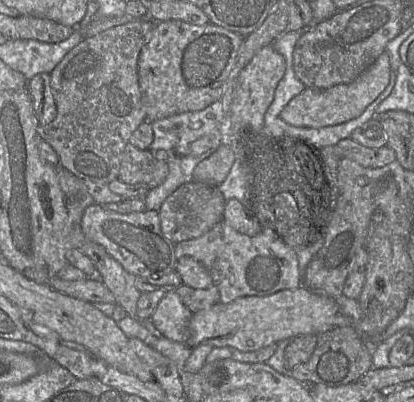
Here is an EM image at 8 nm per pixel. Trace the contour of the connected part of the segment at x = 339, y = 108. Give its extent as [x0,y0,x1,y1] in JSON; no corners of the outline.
[280,50,390,128]

